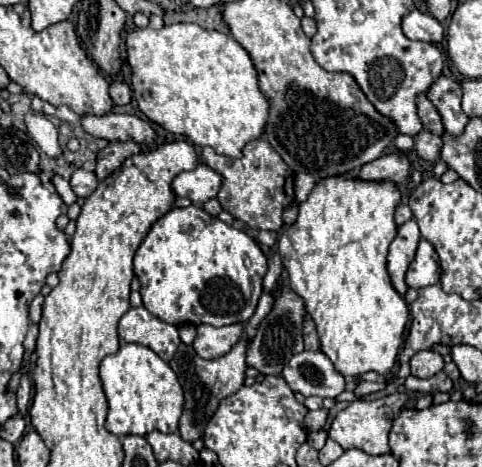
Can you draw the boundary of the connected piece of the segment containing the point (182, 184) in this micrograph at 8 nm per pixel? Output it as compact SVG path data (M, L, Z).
M198 164L190 172L180 172L172 180L172 192L176 196L190 198L194 204L204 204L210 198L216 198L220 186L222 176L218 176L218 172L214 172L206 164Z

